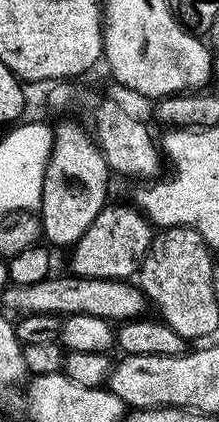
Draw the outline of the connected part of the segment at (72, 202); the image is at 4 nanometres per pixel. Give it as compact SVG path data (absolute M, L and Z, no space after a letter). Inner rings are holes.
M65 121L61 126L56 126L53 134L53 150L47 163L39 206L41 231L44 240L50 241L50 246L76 245L83 231L87 231L87 227L95 223L95 215L99 215L99 211L107 204L105 196L109 193L111 170L90 130L84 124L81 125Z

